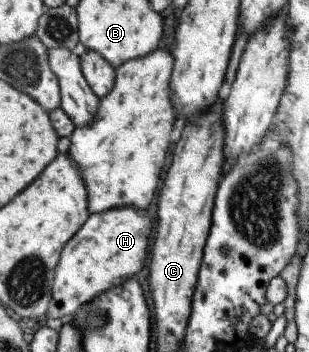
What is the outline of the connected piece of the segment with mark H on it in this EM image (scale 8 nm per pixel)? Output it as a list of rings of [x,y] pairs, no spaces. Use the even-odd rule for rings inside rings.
[[[119,207],[89,214],[59,253],[47,318],[69,319],[82,304],[131,279],[143,268],[143,260],[151,246],[149,236],[151,220],[141,210]]]

